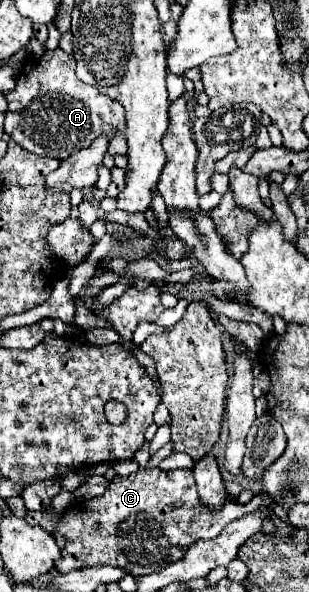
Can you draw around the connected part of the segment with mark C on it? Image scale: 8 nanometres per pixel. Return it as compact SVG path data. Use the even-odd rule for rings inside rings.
M140 468L130 476L116 476L102 496L92 500L76 500L58 520L58 530L66 538L66 548L56 560L56 568L66 574L72 570L92 568L98 564L126 568L132 576L146 572L160 572L166 564L174 564L194 540L208 540L218 536L232 520L256 510L266 496L254 496L252 502L240 506L226 500L220 510L210 510L202 504L192 470L162 470Z

